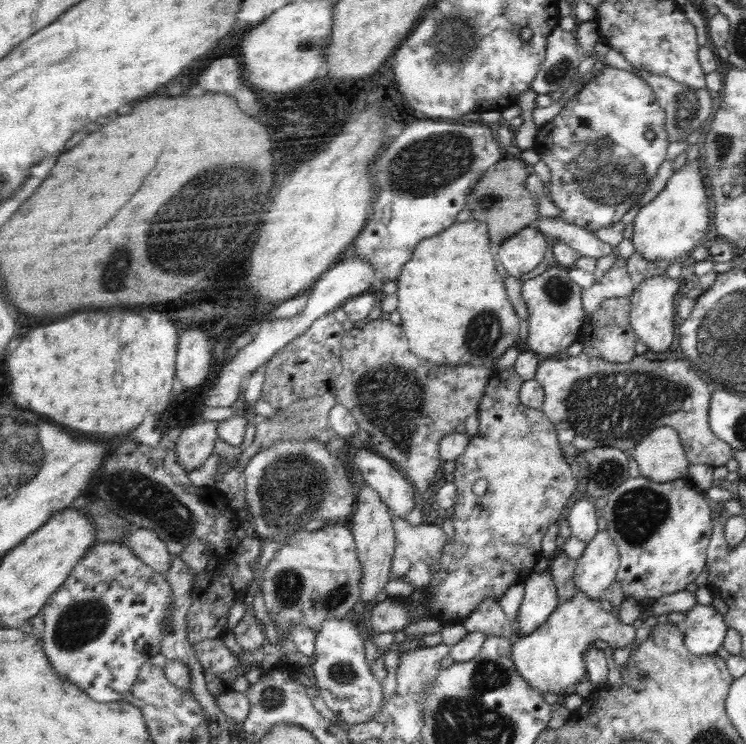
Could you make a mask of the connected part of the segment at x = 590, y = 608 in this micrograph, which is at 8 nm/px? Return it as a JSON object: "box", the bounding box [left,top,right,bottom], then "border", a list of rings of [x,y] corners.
{"box":[513,592,636,696],"border":[[[580,592],[573,600],[564,601],[552,614],[543,627],[531,635],[522,636],[515,642],[513,660],[518,671],[536,690],[542,694],[555,692],[564,696],[574,684],[582,682],[589,671],[586,670],[586,652],[589,652],[596,640],[608,642],[613,650],[623,648],[634,642],[636,629],[624,624],[614,614],[608,614],[600,608],[600,602],[592,601]]]}

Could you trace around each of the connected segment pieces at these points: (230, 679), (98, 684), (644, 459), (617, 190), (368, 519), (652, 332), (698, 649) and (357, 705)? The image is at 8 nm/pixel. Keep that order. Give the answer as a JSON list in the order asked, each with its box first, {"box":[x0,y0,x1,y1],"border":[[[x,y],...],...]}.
[{"box":[196,632,240,696],"border":[[[222,632],[213,633],[202,643],[196,643],[196,656],[205,669],[210,692],[218,696],[234,691],[234,684],[240,678],[240,655],[226,642]]]},{"box":[41,543,173,703],"border":[[[97,543],[87,556],[78,564],[75,571],[72,571],[70,579],[64,583],[64,587],[55,596],[52,596],[50,603],[44,607],[43,614],[46,619],[46,630],[41,634],[43,639],[43,650],[46,650],[48,659],[54,666],[56,672],[64,678],[68,678],[72,684],[76,684],[84,689],[90,696],[101,703],[124,701],[126,694],[134,688],[140,680],[140,674],[143,667],[162,652],[162,643],[164,643],[164,622],[165,615],[168,615],[168,607],[172,607],[173,589],[171,581],[163,572],[157,572],[156,569],[148,565],[146,561],[141,560],[130,548],[124,547],[121,543]]]},{"box":[632,427,688,483],"border":[[[658,427],[636,443],[632,452],[641,476],[665,483],[688,476],[688,459],[674,428]]]},{"box":[536,66,669,232],"border":[[[606,66],[601,72],[567,102],[557,117],[541,127],[536,146],[550,168],[552,186],[549,192],[562,209],[562,217],[594,232],[619,223],[622,216],[628,216],[640,199],[644,199],[644,192],[666,160],[669,145],[665,115],[651,86],[626,70]]]},{"box":[349,483,397,604],"border":[[[365,483],[361,488],[357,513],[349,523],[356,532],[359,545],[360,561],[364,569],[364,583],[361,584],[361,602],[378,604],[386,597],[386,586],[396,579],[394,576],[394,562],[397,554],[397,531],[393,522],[390,506],[384,502],[381,494]]]},{"box":[631,276,680,358],"border":[[[652,276],[644,280],[642,284],[634,286],[631,301],[631,328],[638,340],[642,340],[648,346],[648,355],[654,358],[671,356],[672,343],[676,340],[676,328],[674,321],[674,298],[678,294],[680,282],[668,276]]]},{"box":[683,604,729,656],"border":[[[696,604],[685,615],[686,631],[683,635],[688,650],[698,656],[715,655],[722,648],[729,629],[723,614],[711,605]]]},{"box":[313,618,386,726],"border":[[[334,618],[334,620],[324,622],[322,632],[318,633],[317,656],[313,668],[317,680],[315,686],[318,688],[320,696],[335,713],[335,717],[339,716],[348,726],[366,724],[366,722],[374,720],[380,712],[384,712],[384,708],[386,708],[386,687],[384,687],[383,681],[378,679],[378,675],[374,673],[373,664],[366,656],[366,639],[362,637],[354,622],[344,618]]]}]

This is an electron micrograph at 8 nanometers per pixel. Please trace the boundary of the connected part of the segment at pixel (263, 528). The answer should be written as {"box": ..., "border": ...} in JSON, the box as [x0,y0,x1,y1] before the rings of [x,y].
{"box":[245,436,356,540],"border":[[[298,436],[278,440],[256,454],[245,469],[246,501],[261,540],[288,540],[303,531],[314,532],[324,526],[348,523],[356,500],[356,488],[344,460],[332,458],[326,438]]]}

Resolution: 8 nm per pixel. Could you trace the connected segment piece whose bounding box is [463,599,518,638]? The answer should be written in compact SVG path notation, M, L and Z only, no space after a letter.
M485 599L481 604L482 606L463 624L469 633L480 631L488 636L512 638L514 631L518 632L515 623L508 619L498 601Z

